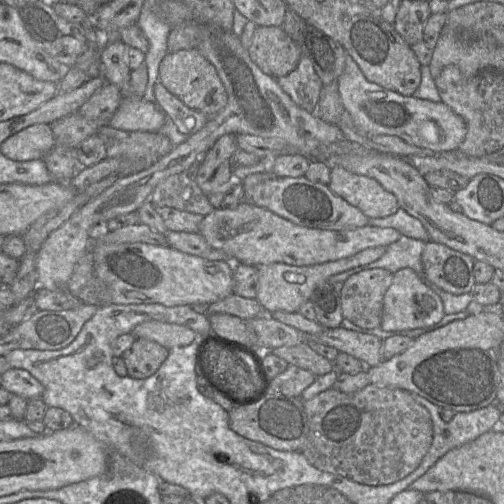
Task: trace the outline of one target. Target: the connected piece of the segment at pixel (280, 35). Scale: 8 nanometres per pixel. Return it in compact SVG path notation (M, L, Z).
M258 26L247 49L251 60L268 76L279 78L293 71L301 48L277 26Z

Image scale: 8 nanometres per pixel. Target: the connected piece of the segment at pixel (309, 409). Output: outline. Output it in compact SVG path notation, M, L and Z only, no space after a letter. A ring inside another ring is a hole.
M372 383L354 393L330 388L302 402L308 421L308 435L299 452L315 468L360 484L388 485L405 478L420 465L433 441L430 413L412 398L411 392L400 388Z

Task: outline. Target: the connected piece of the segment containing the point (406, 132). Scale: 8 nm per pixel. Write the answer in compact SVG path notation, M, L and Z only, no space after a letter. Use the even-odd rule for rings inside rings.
M347 53L344 72L338 79L341 102L360 131L370 135L397 136L410 145L433 152L453 152L464 141L467 125L443 102L431 102L397 92L369 82L357 63Z

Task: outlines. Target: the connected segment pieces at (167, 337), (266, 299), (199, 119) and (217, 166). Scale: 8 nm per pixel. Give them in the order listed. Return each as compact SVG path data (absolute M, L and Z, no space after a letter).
M150 320L137 325L131 332L135 338L154 341L168 350L187 346L196 338L196 333L182 325Z
M387 246L367 248L347 258L312 266L293 266L285 263L271 263L256 266L258 269L256 300L266 313L276 311L298 312L300 306L309 301L311 294L318 285L328 281L335 274L370 264L381 258L386 251Z
M159 81L154 86L154 97L157 106L173 121L179 132L186 136L197 133L208 122L209 117L185 106Z
M230 133L221 136L200 165L196 182L206 196L226 193L232 188L231 158L238 150L237 135Z

